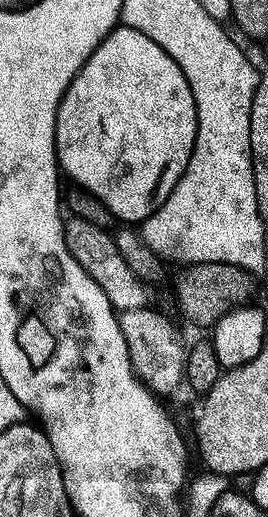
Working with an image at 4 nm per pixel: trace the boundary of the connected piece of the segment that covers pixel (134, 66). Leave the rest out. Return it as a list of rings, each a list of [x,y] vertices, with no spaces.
[[[118,25],[98,44],[95,52],[91,52],[83,68],[71,80],[57,109],[57,160],[64,177],[66,174],[80,189],[91,192],[96,198],[103,200],[103,204],[107,204],[107,208],[113,213],[114,219],[125,224],[144,222],[157,211],[157,207],[165,203],[167,196],[171,196],[175,184],[179,184],[187,168],[187,160],[191,160],[196,135],[197,105],[195,96],[187,84],[187,76],[183,76],[179,64],[175,64],[175,60],[171,60],[171,56],[167,56],[167,52],[163,52],[163,48],[159,48],[159,44],[151,40],[151,36],[143,36],[143,32],[135,32],[135,28],[130,26]]]

